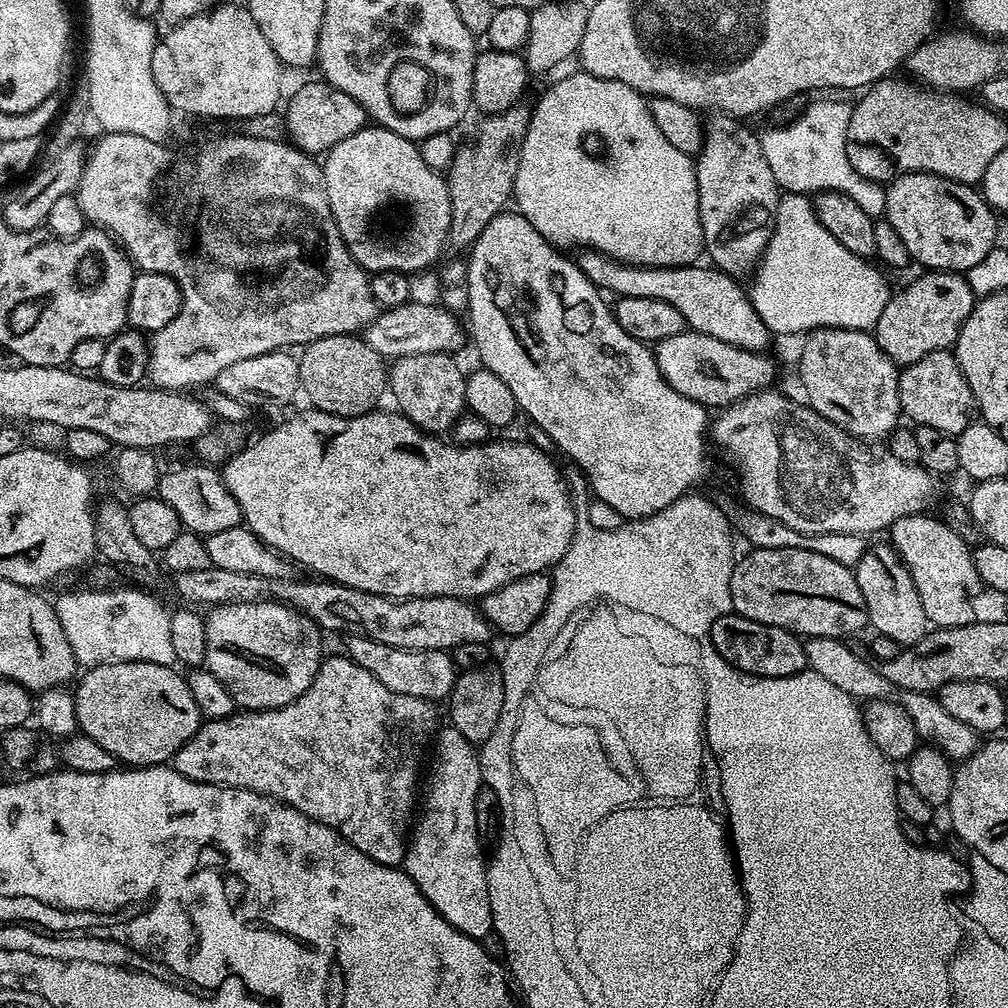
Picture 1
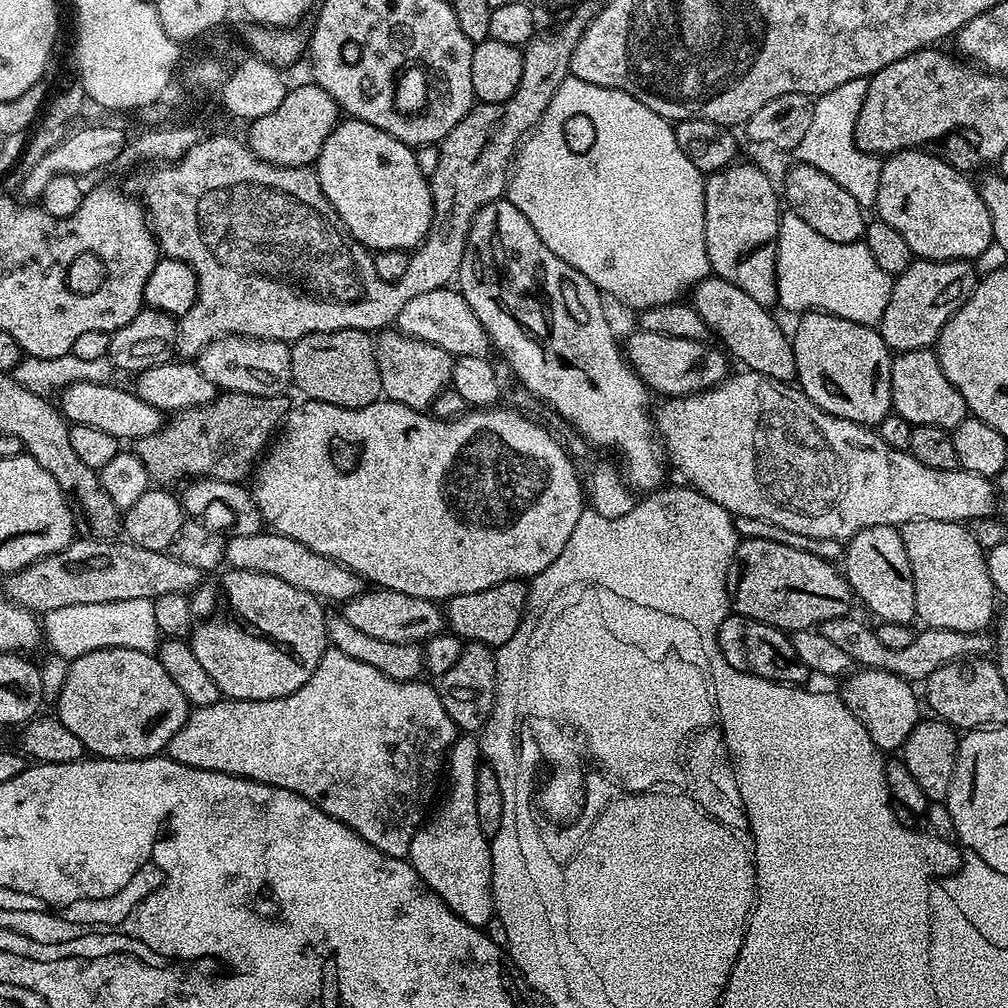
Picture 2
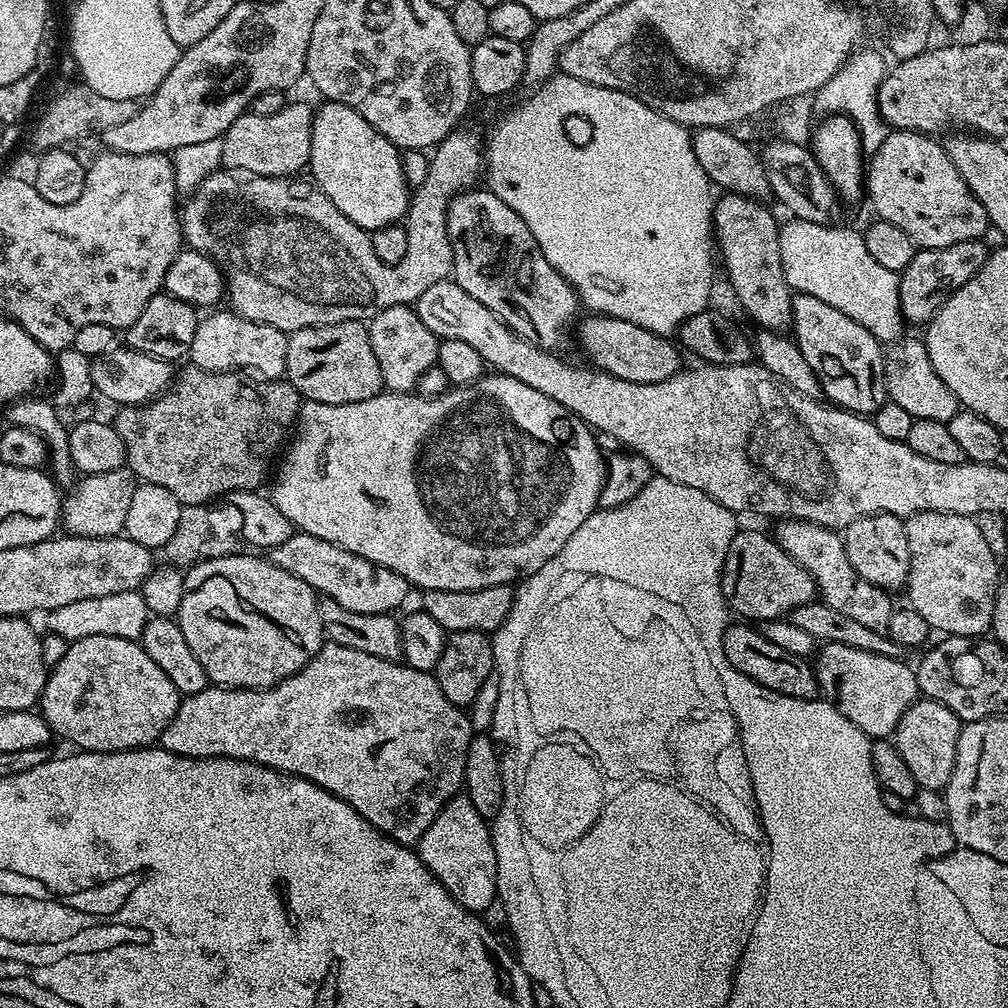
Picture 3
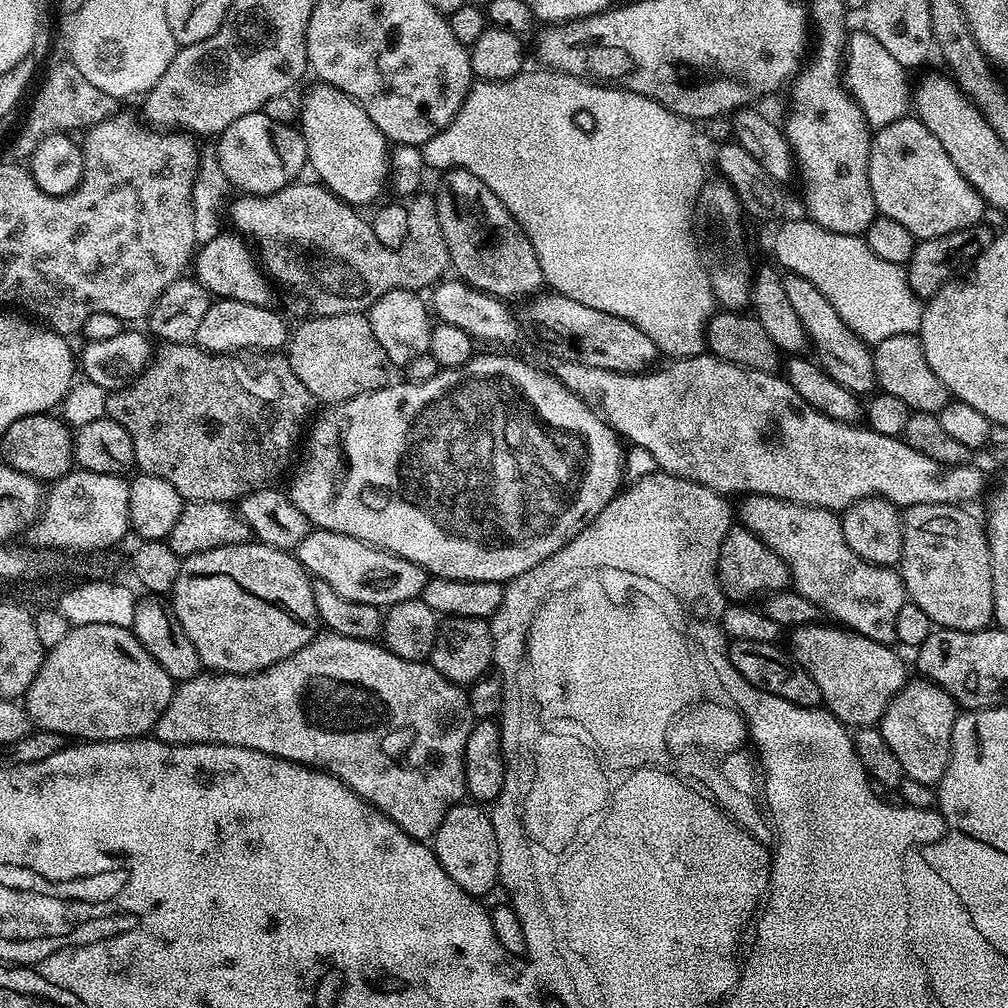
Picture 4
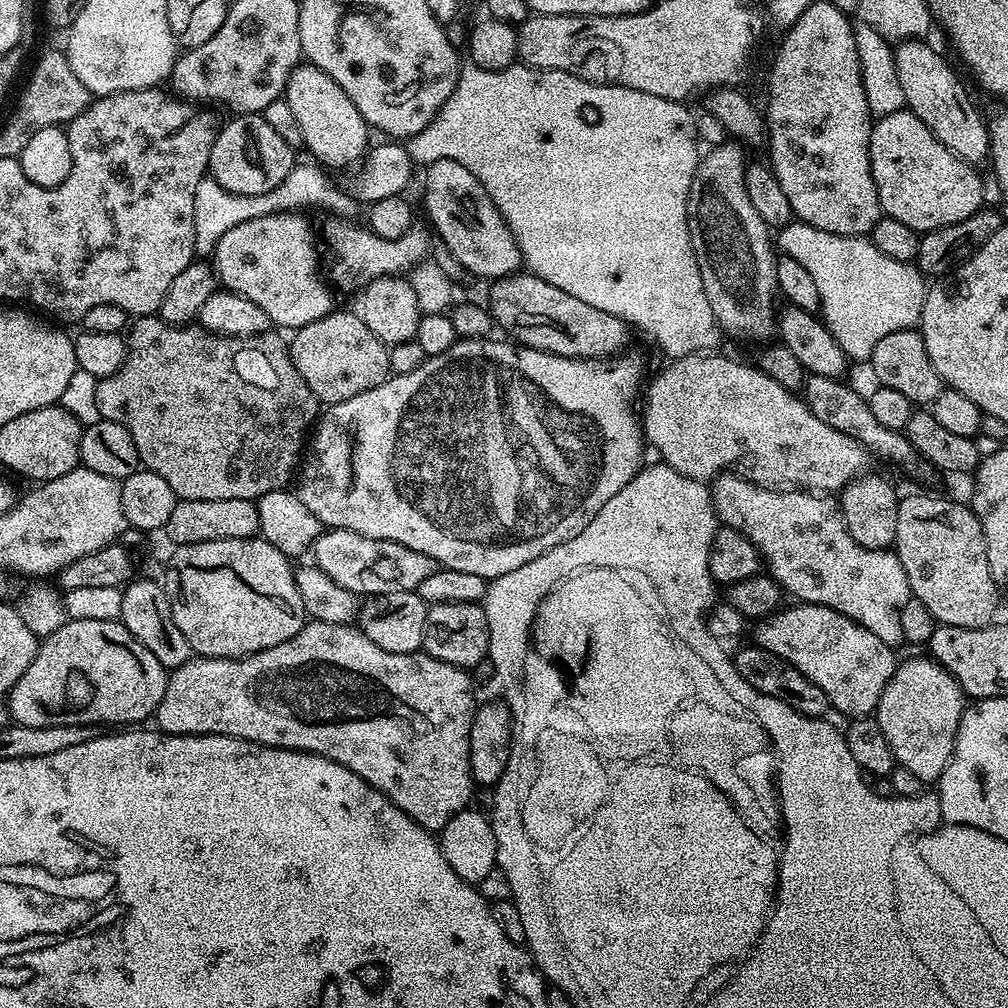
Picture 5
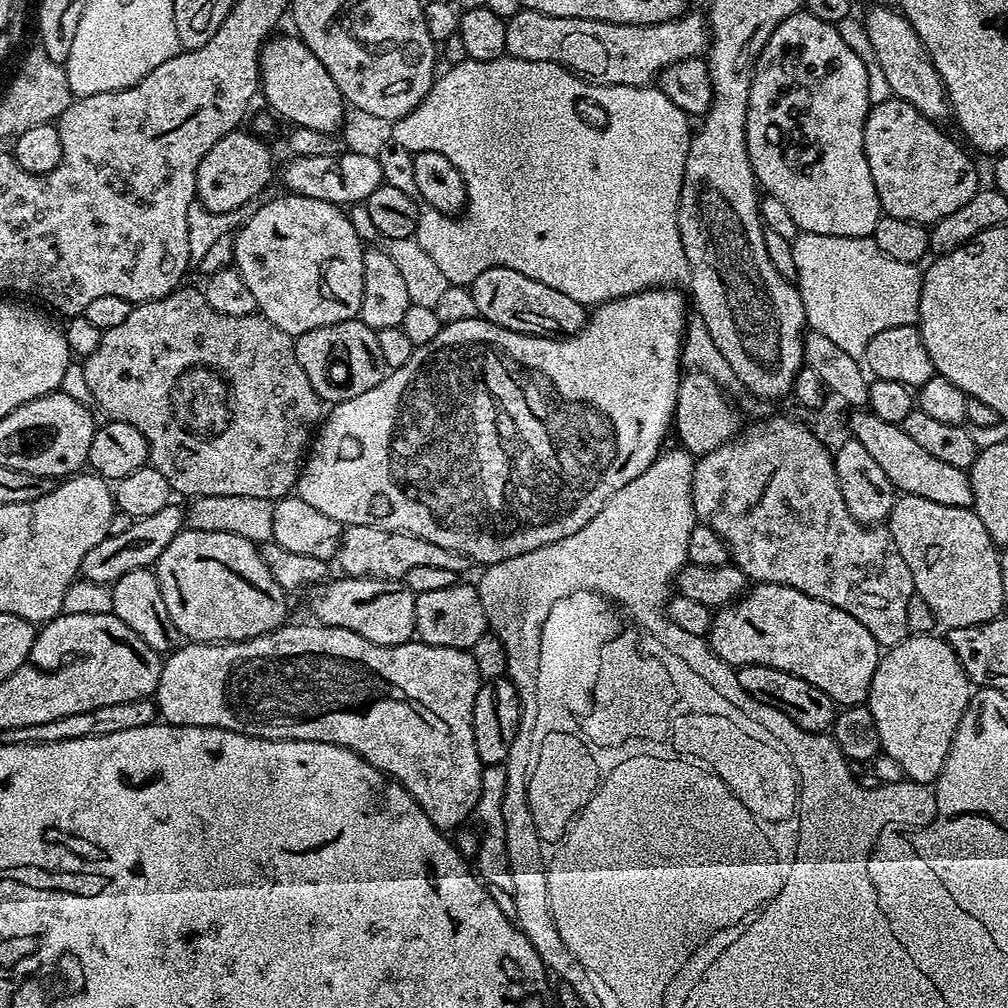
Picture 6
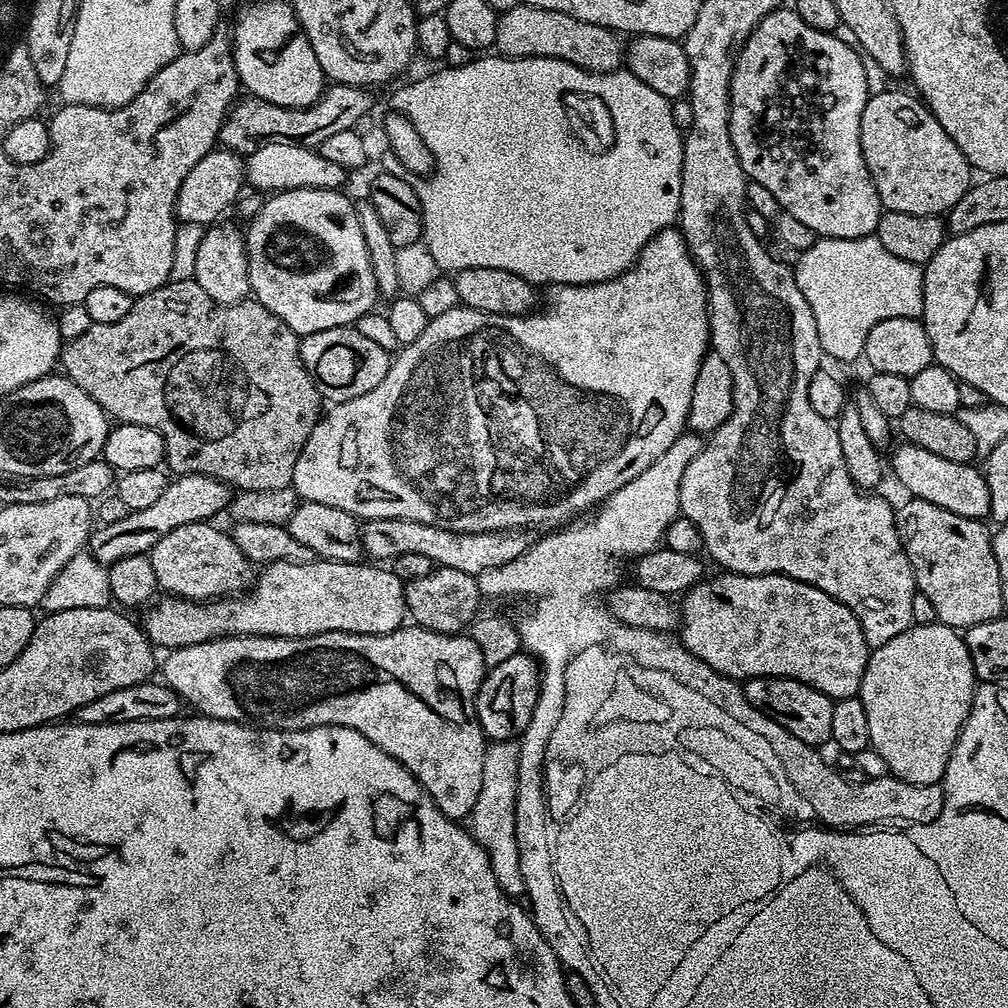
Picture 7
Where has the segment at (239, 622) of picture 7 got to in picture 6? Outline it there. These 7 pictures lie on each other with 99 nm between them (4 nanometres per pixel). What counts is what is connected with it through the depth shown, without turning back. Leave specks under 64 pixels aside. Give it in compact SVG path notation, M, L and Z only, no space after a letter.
M345 575L339 579L329 579L311 593L312 612L316 615L313 617L319 623L354 630L354 634L362 634L362 638L382 646L398 646L413 639L416 593L411 592L403 582Z

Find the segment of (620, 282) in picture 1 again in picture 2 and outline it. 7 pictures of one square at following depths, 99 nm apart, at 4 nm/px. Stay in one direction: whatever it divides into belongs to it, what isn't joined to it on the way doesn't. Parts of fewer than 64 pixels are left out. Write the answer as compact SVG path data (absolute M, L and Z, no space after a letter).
M712 274L695 286L690 303L698 310L705 329L721 340L719 343L733 361L741 360L747 371L769 376L771 380L796 380L796 359L789 333L784 333L779 322L771 316L773 313L754 302L750 294L738 290L738 286L726 282L721 276Z

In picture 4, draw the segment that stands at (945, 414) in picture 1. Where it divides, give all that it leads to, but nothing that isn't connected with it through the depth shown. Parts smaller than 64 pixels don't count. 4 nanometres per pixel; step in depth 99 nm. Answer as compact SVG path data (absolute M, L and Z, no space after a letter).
M894 334L894 338L886 338L871 349L871 375L876 375L879 391L894 394L894 398L906 402L913 412L939 413L950 399L950 393L944 383L930 370L930 362L926 362L926 350L922 346L919 335Z

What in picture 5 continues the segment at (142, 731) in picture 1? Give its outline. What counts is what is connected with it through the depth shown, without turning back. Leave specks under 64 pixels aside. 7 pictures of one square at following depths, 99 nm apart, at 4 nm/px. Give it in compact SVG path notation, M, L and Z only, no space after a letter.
M65 619L54 634L39 641L34 662L7 693L8 714L22 726L136 726L162 702L168 673L119 620Z

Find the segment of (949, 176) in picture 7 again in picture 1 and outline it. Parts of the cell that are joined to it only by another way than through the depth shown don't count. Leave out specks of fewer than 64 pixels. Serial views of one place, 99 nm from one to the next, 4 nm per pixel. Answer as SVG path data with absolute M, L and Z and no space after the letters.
M906 172L891 181L884 193L884 216L890 222L890 226L894 226L894 230L898 230L898 235L902 237L902 243L906 245L906 250L910 250L913 261L917 265L920 263L921 269L924 270L966 274L970 270L970 266L978 266L978 262L982 262L982 258L986 258L986 254L990 254L990 250L997 247L998 244L998 240L996 240L996 219L998 219L998 216L990 205L984 201L983 195L975 187L958 184L953 180L946 180L941 176L935 176L929 172Z

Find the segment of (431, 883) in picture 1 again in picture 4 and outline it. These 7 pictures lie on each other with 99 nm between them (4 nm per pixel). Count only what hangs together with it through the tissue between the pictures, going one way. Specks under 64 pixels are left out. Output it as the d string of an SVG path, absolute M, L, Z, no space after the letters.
M472 802L455 804L442 818L438 830L434 833L434 851L442 870L462 886L471 896L481 898L492 890L500 879L498 866L498 838L494 838L492 817L483 807Z

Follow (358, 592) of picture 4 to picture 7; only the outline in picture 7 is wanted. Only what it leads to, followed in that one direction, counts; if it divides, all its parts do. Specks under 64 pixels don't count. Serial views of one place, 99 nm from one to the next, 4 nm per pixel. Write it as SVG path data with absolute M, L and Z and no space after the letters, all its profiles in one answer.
M378 518L365 520L362 524L362 548L368 552L373 561L392 562L401 556L417 552L426 554L437 565L454 567L479 578L486 570L494 566L506 566L506 562L514 562L530 543L529 533L524 530L506 532L451 532L445 528L437 528L435 524L419 524L406 518Z

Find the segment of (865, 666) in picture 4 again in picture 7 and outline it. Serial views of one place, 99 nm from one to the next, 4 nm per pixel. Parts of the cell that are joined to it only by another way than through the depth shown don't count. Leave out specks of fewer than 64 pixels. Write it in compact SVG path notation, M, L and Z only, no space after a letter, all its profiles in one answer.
M725 571L720 575L724 576L716 576L713 580L711 578L705 578L699 584L695 584L693 588L683 593L682 627L679 629L678 639L684 645L684 649L687 652L698 657L702 662L706 662L706 666L710 666L718 674L728 676L731 680L737 682L753 680L759 676L785 676L786 678L794 678L798 682L806 682L806 686L814 686L814 690L822 690L822 694L826 694L834 702L845 700L859 693L860 687L862 686L862 674L868 661L870 649L866 638L862 634L862 626L858 622L858 618L854 618L852 611L846 606L842 606L842 602L830 598L830 594L822 594L822 590L818 590L806 582L798 582L794 578L783 576L782 574L741 576L738 572Z

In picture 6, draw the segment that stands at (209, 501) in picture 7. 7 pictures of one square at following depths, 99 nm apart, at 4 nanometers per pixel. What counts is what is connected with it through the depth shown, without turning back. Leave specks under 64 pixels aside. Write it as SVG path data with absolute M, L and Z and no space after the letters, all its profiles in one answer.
M170 502L158 514L150 514L141 520L133 519L129 528L113 531L98 546L94 546L82 558L80 567L80 576L90 582L99 584L113 585L122 574L130 574L130 570L139 568L152 568L157 558L166 550L166 546L177 534L185 527L186 512L181 509L176 502Z

